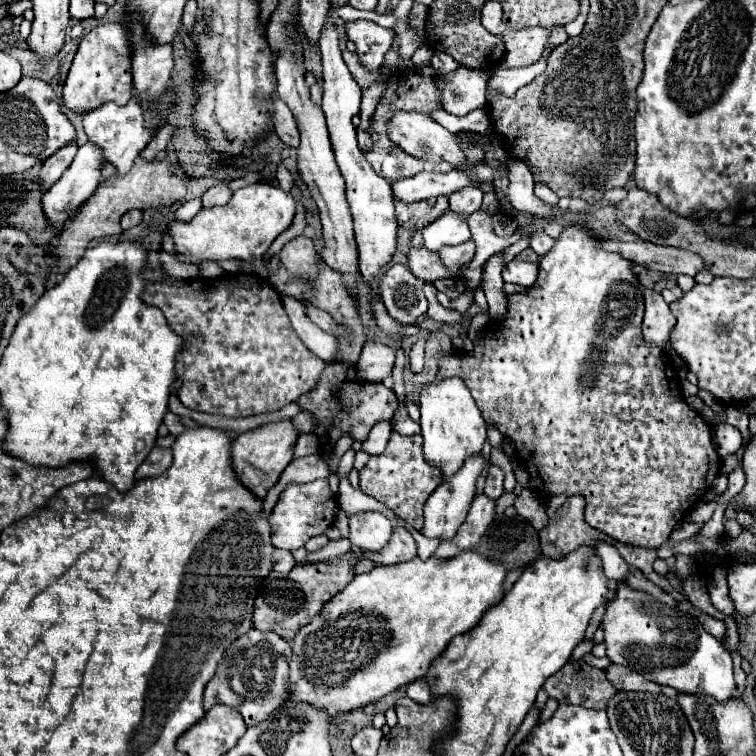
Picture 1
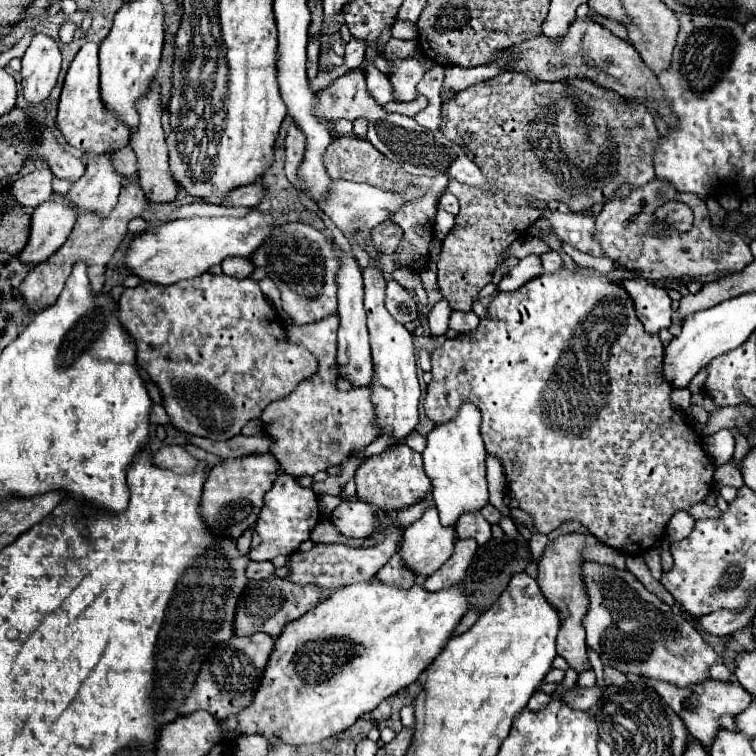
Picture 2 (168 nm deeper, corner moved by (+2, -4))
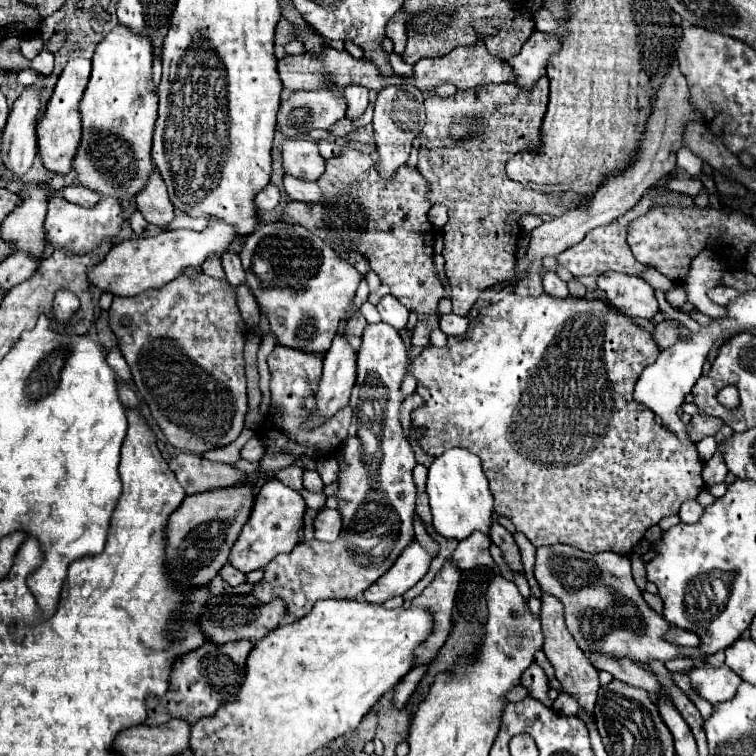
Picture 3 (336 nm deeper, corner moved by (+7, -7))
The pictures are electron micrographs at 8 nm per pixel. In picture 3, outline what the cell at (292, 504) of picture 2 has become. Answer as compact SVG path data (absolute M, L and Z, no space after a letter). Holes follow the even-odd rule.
M278 479L266 481L254 501L246 527L242 527L242 535L238 535L238 543L234 543L234 547L230 549L228 563L242 573L250 573L266 567L276 555L290 553L300 539L298 533L302 527L304 511L306 511L306 505L298 491L286 487Z

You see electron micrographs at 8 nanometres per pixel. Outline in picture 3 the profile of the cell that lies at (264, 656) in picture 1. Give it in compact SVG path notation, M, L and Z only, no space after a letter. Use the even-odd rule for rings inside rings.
M234 641L234 643L224 643L224 645L214 645L214 643L204 643L202 647L188 651L174 663L174 671L170 673L170 687L166 695L156 697L150 695L146 699L146 709L148 709L148 725L162 725L170 719L184 719L186 723L194 725L202 717L212 717L220 703L232 699L242 685L244 679L244 667L246 667L246 657L252 651L250 641Z

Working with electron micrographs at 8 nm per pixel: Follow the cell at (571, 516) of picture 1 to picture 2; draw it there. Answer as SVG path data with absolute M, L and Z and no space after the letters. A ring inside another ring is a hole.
M571 532L571 534L561 534L553 542L547 544L543 556L539 558L539 574L537 582L541 586L543 596L555 604L563 618L563 626L557 634L557 654L563 656L571 668L577 672L589 668L587 660L587 644L585 644L585 628L583 628L583 618L589 608L589 596L587 588L583 582L583 550L585 550L585 536L581 532Z

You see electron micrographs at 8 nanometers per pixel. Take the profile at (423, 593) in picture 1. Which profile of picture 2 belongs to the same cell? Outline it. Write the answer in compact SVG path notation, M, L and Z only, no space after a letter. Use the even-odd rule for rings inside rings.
M381 580L339 588L305 616L283 628L253 704L239 716L223 720L225 740L233 742L239 734L257 732L265 734L269 740L281 736L287 744L315 744L347 730L361 714L371 712L385 698L397 694L421 676L451 636L455 636L455 628L467 614L469 606L463 584L453 584L453 588L437 592L427 592L421 584L399 588Z

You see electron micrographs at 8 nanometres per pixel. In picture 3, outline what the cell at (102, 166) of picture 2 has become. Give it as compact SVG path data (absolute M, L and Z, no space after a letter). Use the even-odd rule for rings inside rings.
M54 195L48 203L44 231L46 231L46 241L54 249L70 251L70 255L86 255L86 251L94 251L94 247L98 247L98 243L102 243L104 239L114 239L120 233L122 223L124 217L120 203L112 197L102 197L96 207L86 209L80 205L72 205L66 199L58 199L58 195Z

